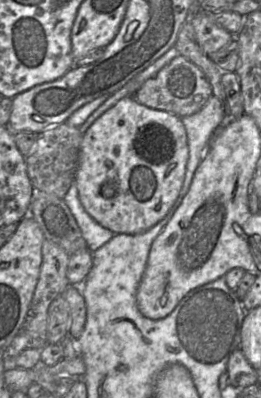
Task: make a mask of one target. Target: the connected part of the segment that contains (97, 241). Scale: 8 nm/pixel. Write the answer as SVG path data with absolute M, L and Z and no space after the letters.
M75 182L72 183L63 200L75 217L81 234L91 252L99 249L114 236L112 231L100 225L86 212L79 199Z

